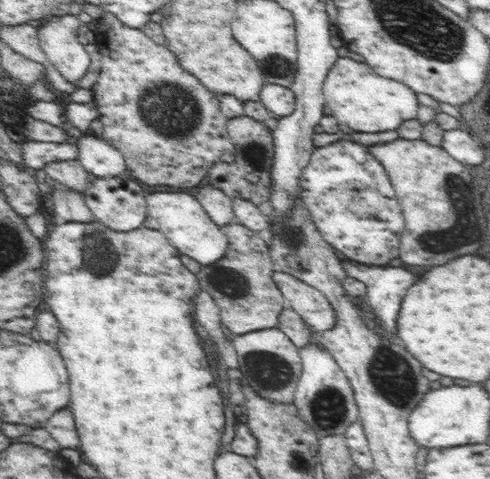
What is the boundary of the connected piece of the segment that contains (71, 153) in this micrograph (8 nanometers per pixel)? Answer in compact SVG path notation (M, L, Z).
M26 140L21 144L21 158L22 167L33 172L50 162L77 159L78 148L75 144Z

